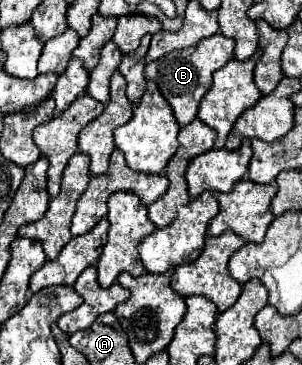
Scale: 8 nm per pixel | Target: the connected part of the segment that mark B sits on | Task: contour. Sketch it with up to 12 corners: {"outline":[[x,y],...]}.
{"outline":[[216,33],[198,47],[148,63],[184,127],[212,87],[234,59],[234,39]]}

